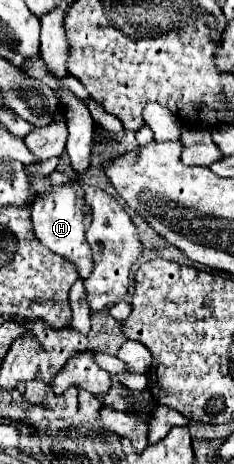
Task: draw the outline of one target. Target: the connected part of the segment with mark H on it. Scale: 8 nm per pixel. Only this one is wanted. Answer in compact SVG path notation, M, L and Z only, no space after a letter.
M71 183L65 187L53 187L47 193L39 195L31 207L31 221L33 221L33 231L35 237L49 247L51 251L63 255L69 259L75 269L79 279L87 279L89 273L93 271L93 259L91 259L91 247L85 241L85 215L81 207L85 205L83 201L83 187L81 183Z

